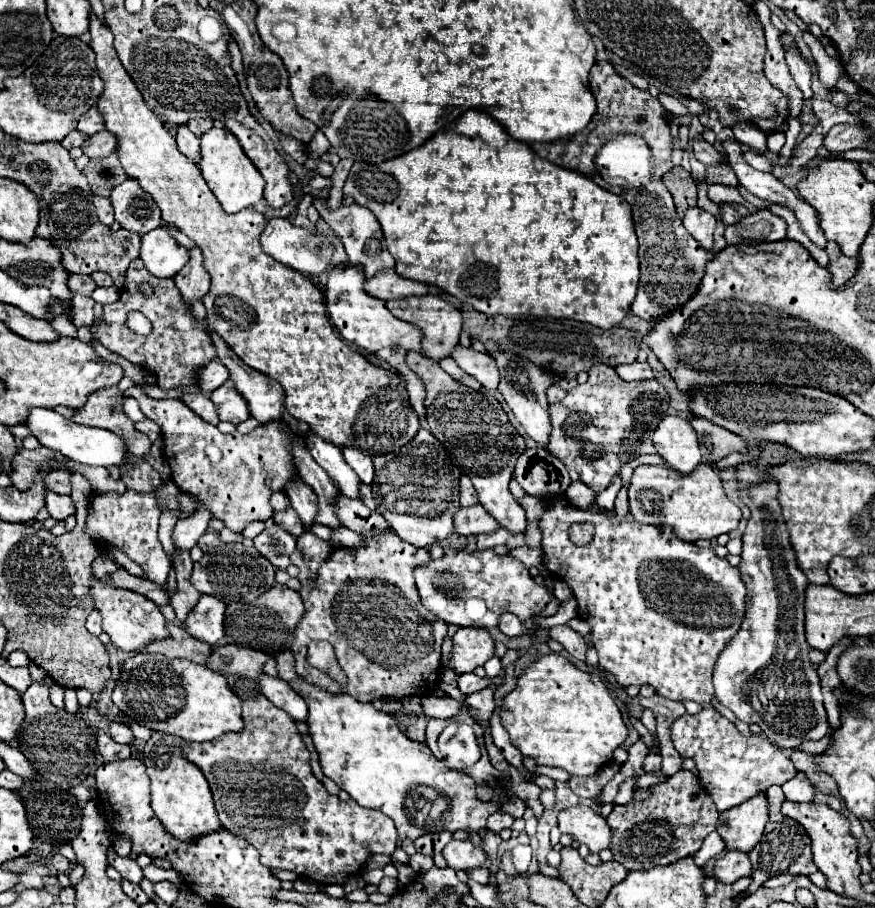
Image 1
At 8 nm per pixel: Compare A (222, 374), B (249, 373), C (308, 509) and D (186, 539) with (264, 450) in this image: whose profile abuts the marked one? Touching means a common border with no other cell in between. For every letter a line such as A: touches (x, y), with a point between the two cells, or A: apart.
A: apart
B: touches (270, 421)
C: touches (288, 486)
D: touches (205, 503)

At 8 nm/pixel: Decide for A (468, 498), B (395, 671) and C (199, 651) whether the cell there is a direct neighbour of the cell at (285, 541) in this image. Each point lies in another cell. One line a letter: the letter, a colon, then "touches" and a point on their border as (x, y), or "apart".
A: apart
B: touches (291, 553)
C: apart

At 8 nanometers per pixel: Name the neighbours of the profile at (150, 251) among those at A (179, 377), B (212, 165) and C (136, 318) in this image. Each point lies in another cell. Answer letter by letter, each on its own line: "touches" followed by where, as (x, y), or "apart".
A: touches (151, 273)
B: apart
C: apart

